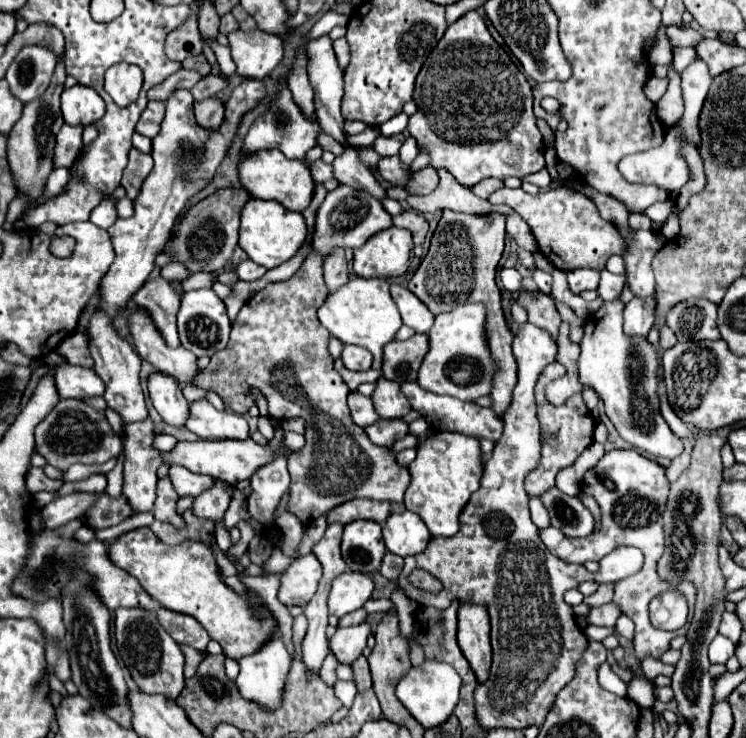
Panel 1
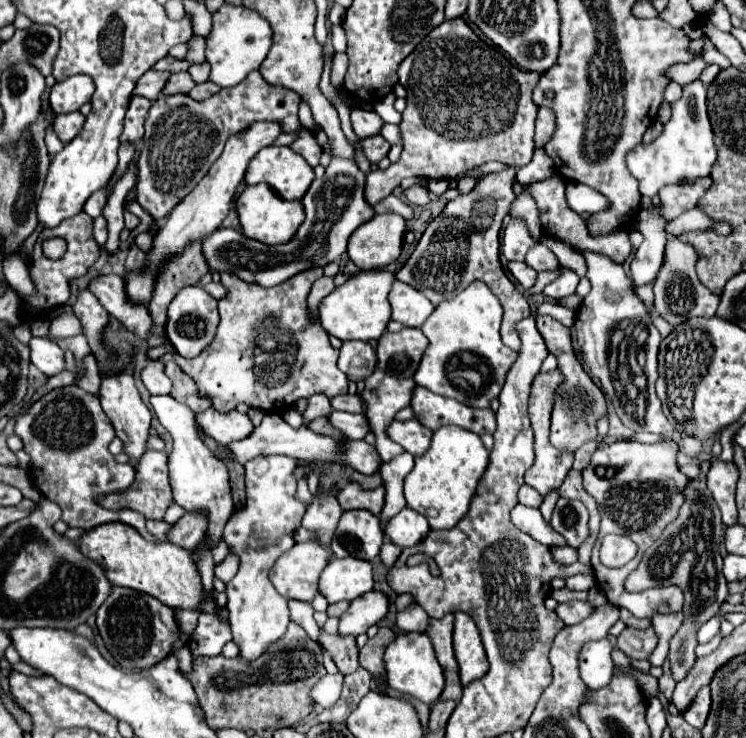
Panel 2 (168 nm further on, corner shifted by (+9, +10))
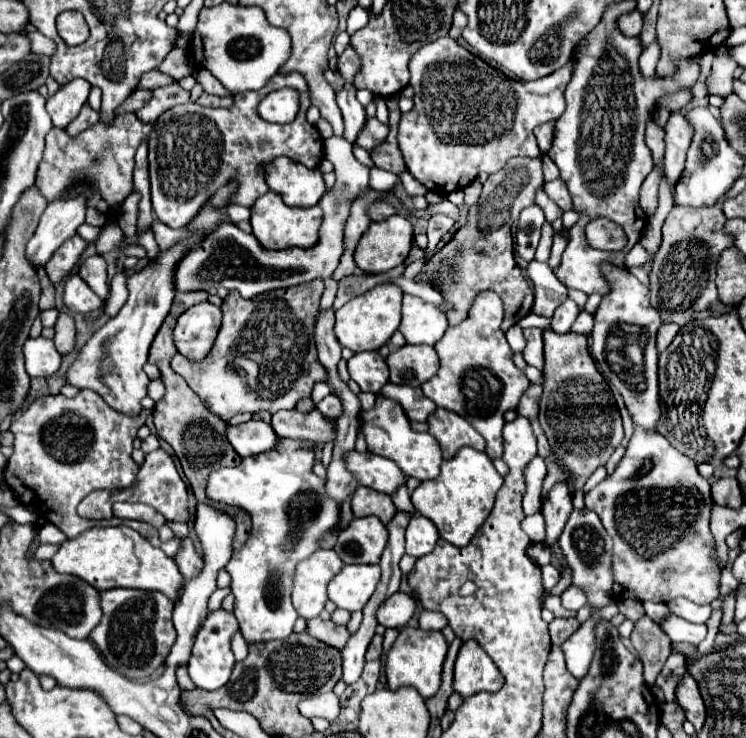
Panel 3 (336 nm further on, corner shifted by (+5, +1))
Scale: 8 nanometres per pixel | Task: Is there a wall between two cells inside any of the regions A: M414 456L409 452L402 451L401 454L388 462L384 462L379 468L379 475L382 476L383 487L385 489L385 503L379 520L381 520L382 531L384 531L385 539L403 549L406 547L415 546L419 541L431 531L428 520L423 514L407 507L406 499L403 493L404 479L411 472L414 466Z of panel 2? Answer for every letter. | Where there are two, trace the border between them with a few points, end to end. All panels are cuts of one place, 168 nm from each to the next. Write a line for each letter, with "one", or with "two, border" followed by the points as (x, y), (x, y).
A: two, border (407, 507), (394, 514), (382, 526)

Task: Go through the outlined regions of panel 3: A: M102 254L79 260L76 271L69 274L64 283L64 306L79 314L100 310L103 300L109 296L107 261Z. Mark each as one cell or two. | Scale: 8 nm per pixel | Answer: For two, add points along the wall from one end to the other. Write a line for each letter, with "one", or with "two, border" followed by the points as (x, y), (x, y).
A: two, border (76, 271), (88, 286), (102, 300)

